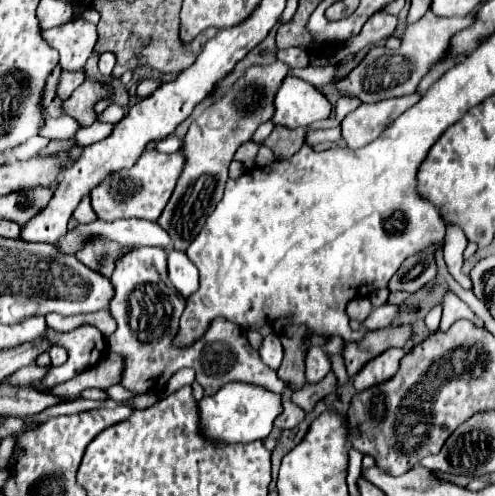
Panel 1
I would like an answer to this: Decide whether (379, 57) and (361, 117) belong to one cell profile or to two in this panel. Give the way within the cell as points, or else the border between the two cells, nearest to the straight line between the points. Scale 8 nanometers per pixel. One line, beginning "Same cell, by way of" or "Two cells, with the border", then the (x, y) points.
Two cells, with the border (362, 104), (380, 103), (381, 101), (387, 99), (394, 99), (397, 97), (402, 97), (405, 95), (416, 93)

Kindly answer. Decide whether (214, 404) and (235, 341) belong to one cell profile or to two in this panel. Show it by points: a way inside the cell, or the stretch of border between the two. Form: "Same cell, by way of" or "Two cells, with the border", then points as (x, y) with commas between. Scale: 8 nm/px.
Two cells, with the border (204, 396), (217, 392), (221, 387), (225, 386), (225, 383), (233, 381), (257, 384), (261, 387), (269, 388), (269, 391), (283, 395)

